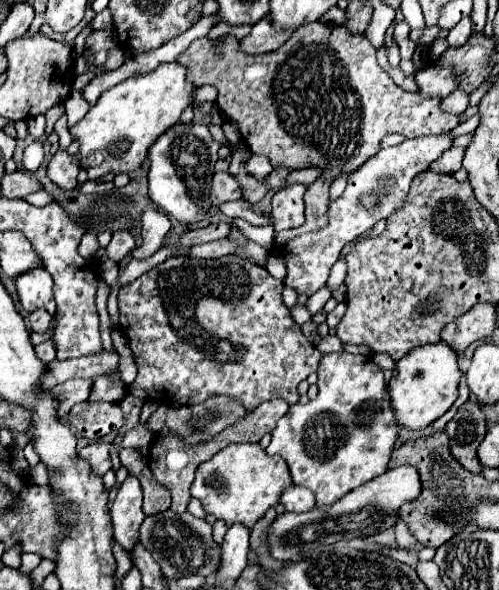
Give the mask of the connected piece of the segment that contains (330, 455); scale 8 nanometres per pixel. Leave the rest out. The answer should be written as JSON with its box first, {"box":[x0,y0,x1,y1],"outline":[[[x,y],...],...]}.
{"box":[266,353,398,507],"outline":[[[330,353],[324,355],[318,367],[318,397],[306,405],[292,405],[284,417],[280,417],[272,431],[272,441],[266,449],[268,455],[280,455],[288,463],[292,481],[308,487],[316,495],[318,507],[336,503],[348,491],[376,479],[386,471],[394,443],[398,439],[398,423],[392,413],[388,387],[382,369],[364,355]]]}

